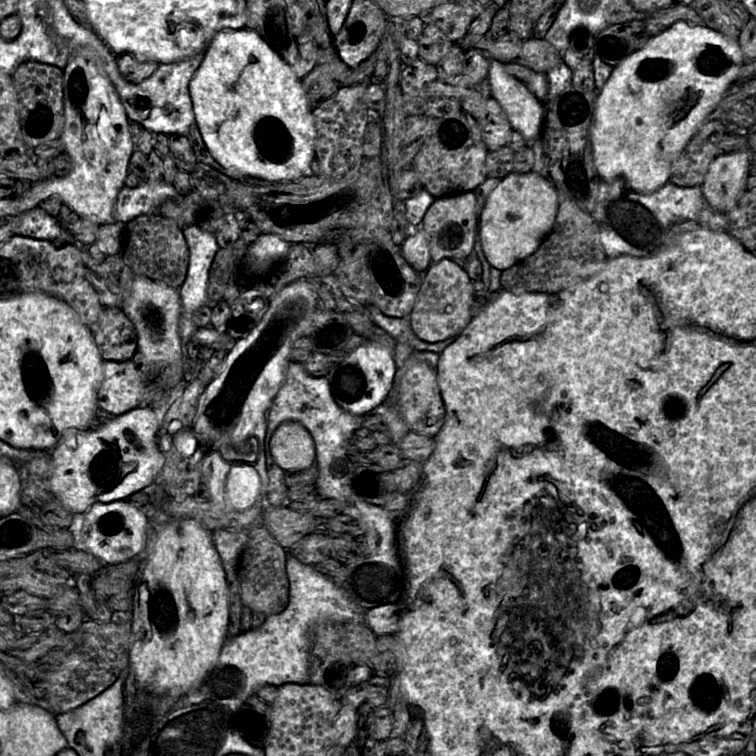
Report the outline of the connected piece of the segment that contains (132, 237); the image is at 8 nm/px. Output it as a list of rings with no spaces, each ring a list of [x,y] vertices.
[[[144,214],[124,225],[121,255],[135,275],[160,281],[179,288],[186,279],[189,267],[189,248],[182,228],[160,214]]]

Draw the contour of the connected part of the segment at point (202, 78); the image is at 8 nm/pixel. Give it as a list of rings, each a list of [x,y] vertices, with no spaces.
[[[222,29],[215,33],[189,84],[202,139],[223,167],[268,182],[311,175],[316,128],[301,81],[255,31]]]

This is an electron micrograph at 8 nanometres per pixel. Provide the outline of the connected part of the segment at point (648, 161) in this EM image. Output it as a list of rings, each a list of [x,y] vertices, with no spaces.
[[[677,21],[659,35],[651,37],[642,49],[633,52],[613,68],[608,81],[597,94],[590,137],[593,147],[594,164],[599,177],[605,181],[624,179],[630,189],[644,194],[652,193],[664,186],[670,179],[672,163],[696,134],[705,118],[716,109],[727,90],[735,82],[740,68],[744,63],[745,57],[736,40],[726,37],[705,25],[694,25],[685,21]]]

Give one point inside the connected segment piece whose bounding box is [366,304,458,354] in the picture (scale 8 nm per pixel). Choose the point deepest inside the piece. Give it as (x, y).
(400, 329)

